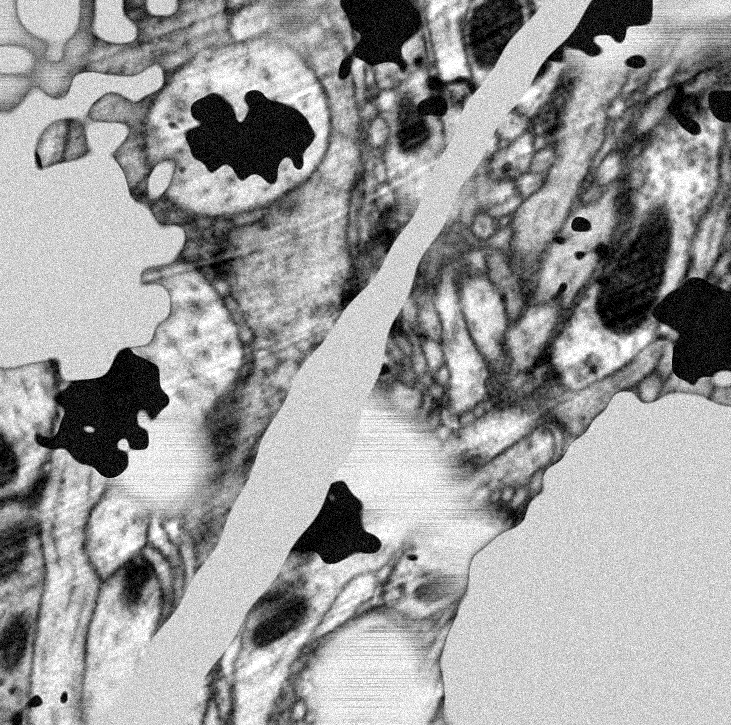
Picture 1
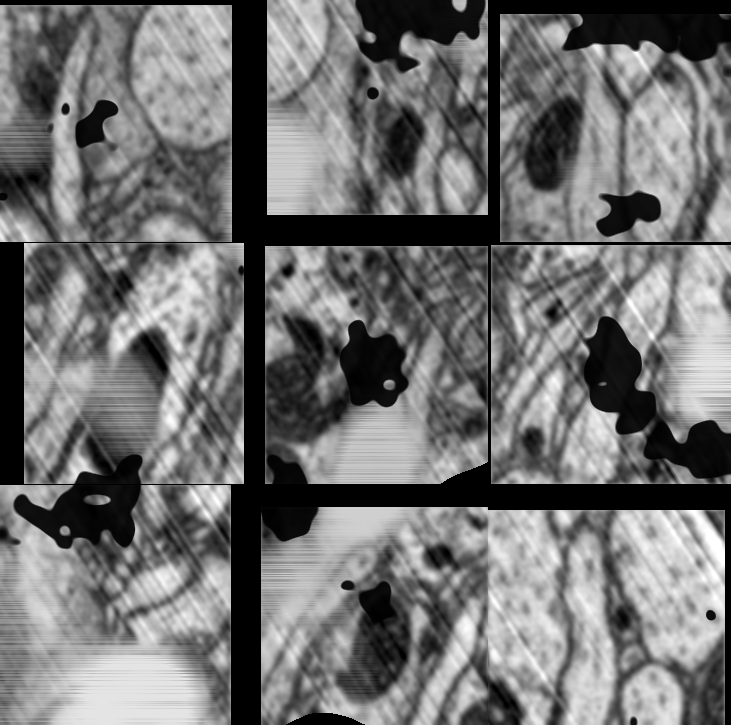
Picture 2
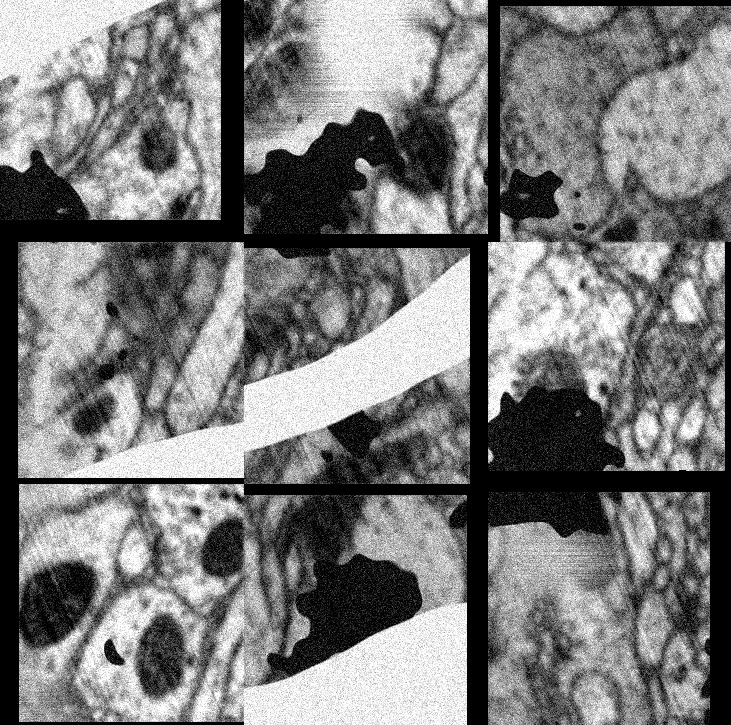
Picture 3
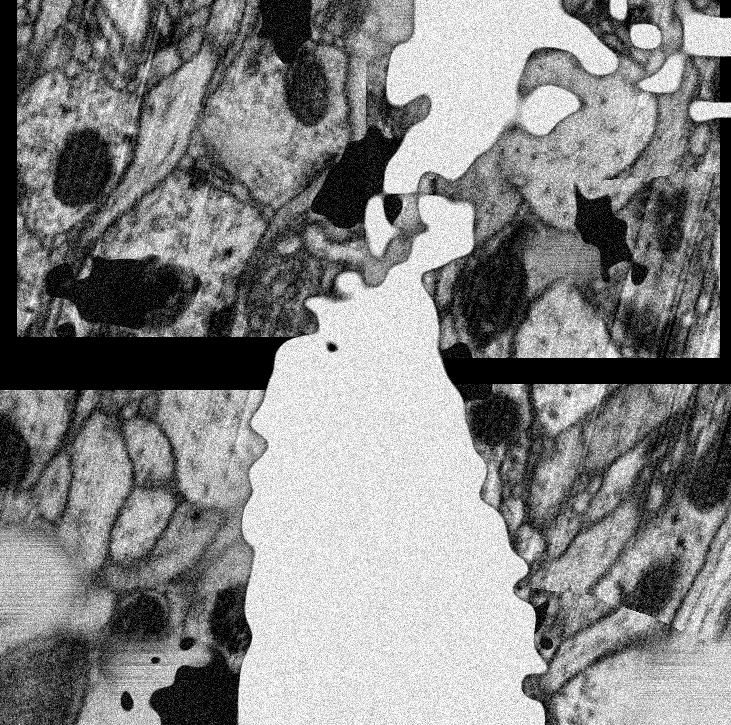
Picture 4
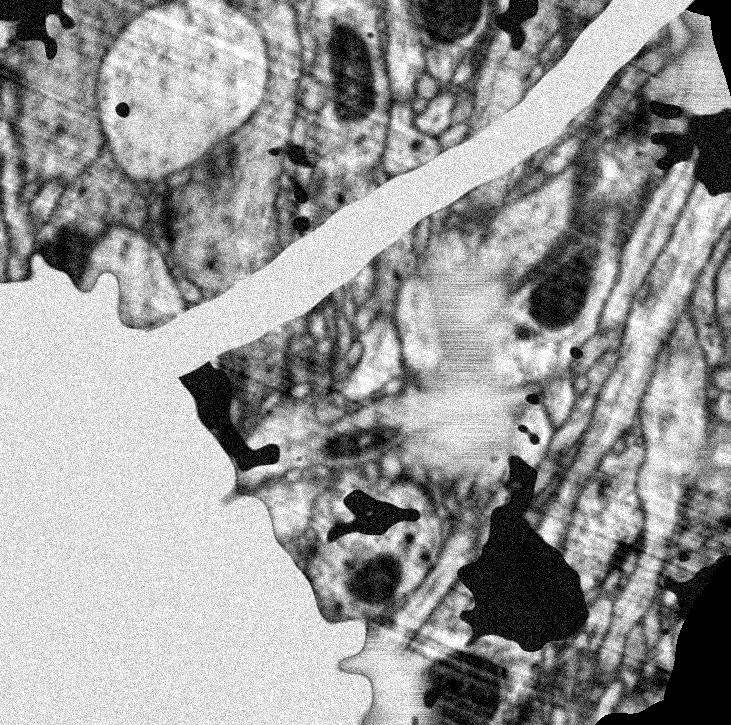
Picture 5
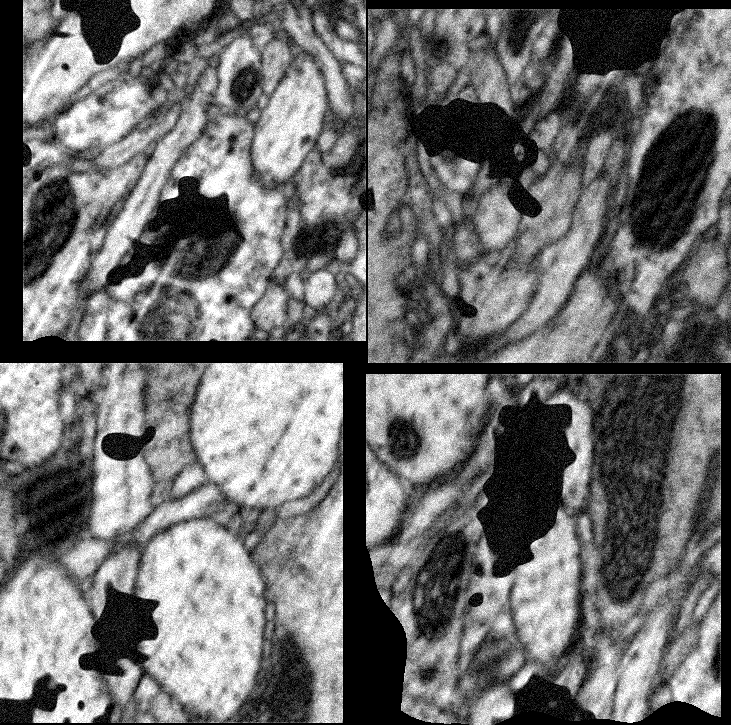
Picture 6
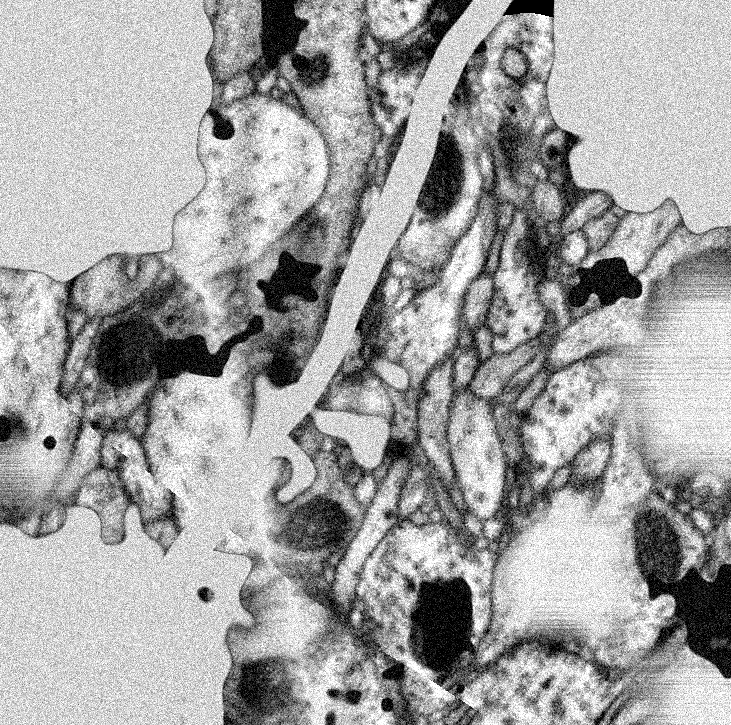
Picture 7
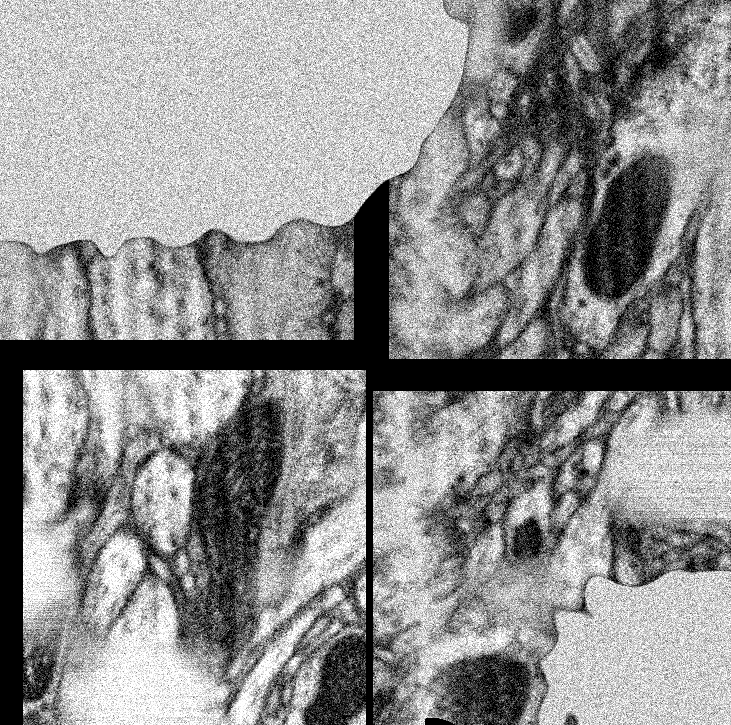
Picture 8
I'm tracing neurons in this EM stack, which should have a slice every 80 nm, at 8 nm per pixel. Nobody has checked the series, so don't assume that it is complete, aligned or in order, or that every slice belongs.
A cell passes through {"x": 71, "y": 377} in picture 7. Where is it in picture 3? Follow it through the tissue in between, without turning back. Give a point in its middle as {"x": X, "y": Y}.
{"x": 280, "y": 506}

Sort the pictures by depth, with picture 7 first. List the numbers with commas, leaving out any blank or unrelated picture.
7, 4, 3, 5, 1, 2, 8, 6

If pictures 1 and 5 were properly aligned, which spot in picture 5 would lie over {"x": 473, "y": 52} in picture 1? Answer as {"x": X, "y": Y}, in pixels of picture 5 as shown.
{"x": 427, "y": 26}

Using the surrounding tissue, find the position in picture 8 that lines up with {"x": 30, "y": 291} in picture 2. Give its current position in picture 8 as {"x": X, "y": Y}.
{"x": 530, "y": 115}

